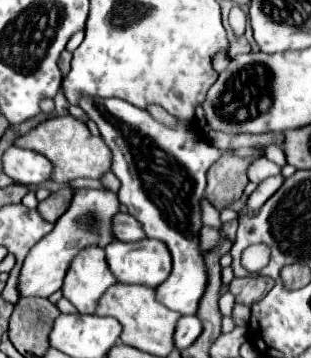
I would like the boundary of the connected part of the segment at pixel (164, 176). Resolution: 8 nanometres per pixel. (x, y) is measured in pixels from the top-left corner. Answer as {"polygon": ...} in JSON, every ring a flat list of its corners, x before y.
{"polygon":[[83,95,77,105,97,123,101,137,113,153,111,171,121,181,119,201,127,205,129,215,141,223,147,237,163,241,171,251,173,271,155,287,157,299,171,311,195,315,207,285,203,253,199,249,199,229,203,225,199,199,205,191,205,173,223,157,223,149,203,141,191,127,191,121,179,121,179,125,171,129,123,99]]}

